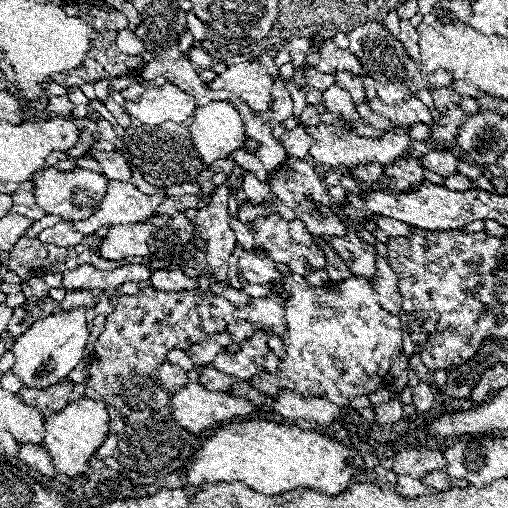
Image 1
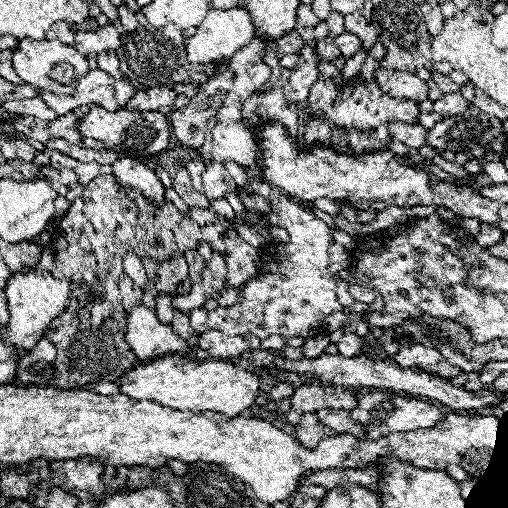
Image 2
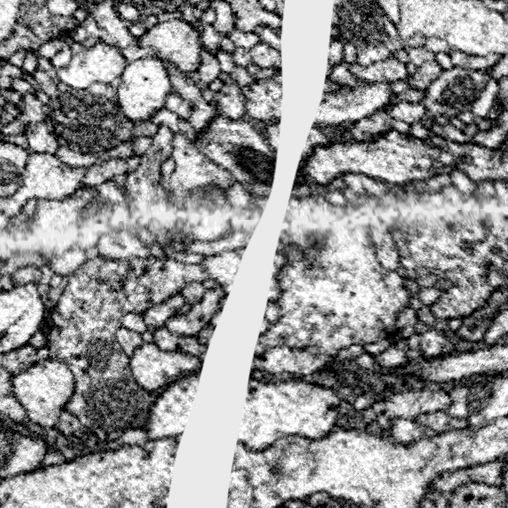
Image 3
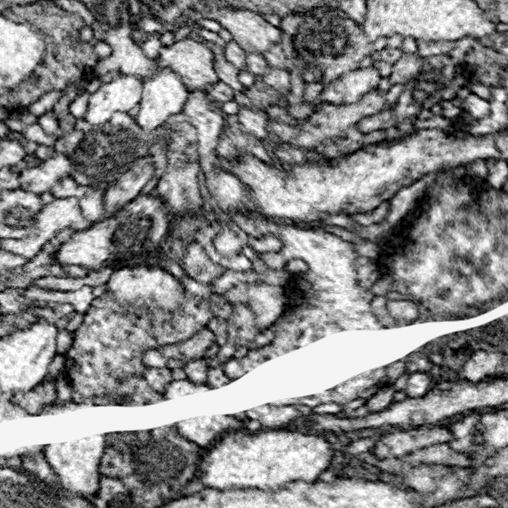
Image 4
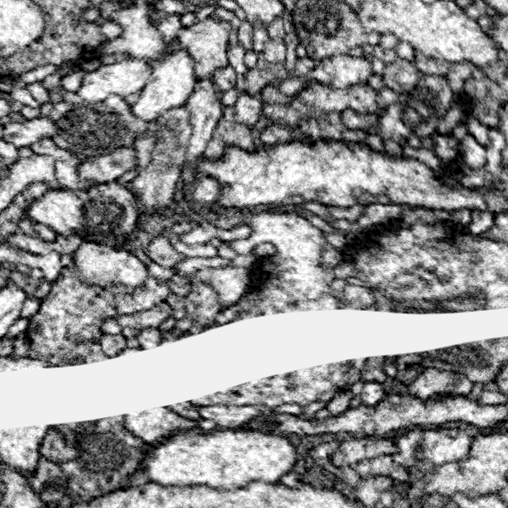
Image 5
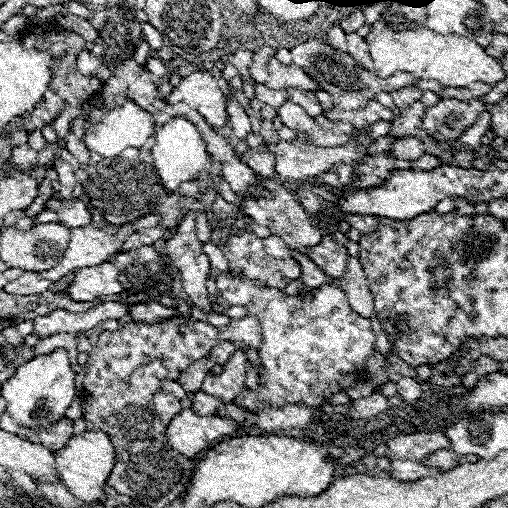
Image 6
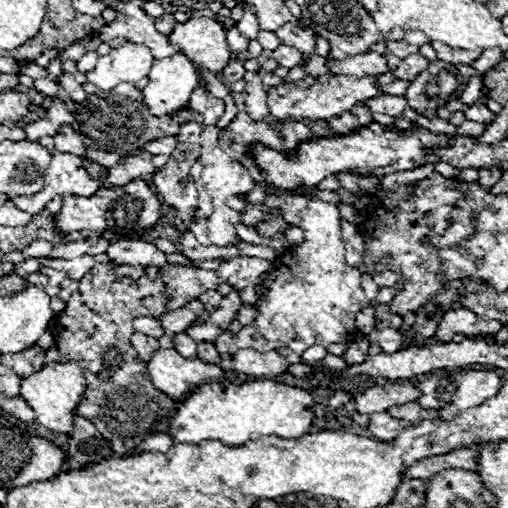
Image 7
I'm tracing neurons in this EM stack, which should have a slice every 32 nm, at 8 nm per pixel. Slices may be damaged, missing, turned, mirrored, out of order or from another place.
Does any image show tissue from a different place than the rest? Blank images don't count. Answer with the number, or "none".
none

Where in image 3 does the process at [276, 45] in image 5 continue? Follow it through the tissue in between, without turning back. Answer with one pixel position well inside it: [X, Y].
[263, 56]

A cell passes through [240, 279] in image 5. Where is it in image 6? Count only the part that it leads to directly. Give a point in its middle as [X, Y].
[128, 367]

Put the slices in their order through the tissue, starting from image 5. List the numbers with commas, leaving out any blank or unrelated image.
5, 4, 2, 7, 3, 1, 6

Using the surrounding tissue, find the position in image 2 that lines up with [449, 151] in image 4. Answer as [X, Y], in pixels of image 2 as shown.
[451, 199]

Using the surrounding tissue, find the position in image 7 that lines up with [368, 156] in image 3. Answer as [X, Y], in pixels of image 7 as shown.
[356, 152]

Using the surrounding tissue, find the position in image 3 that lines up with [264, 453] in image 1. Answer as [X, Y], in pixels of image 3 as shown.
[254, 412]

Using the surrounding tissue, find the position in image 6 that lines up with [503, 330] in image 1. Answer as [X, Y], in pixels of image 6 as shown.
[479, 326]

